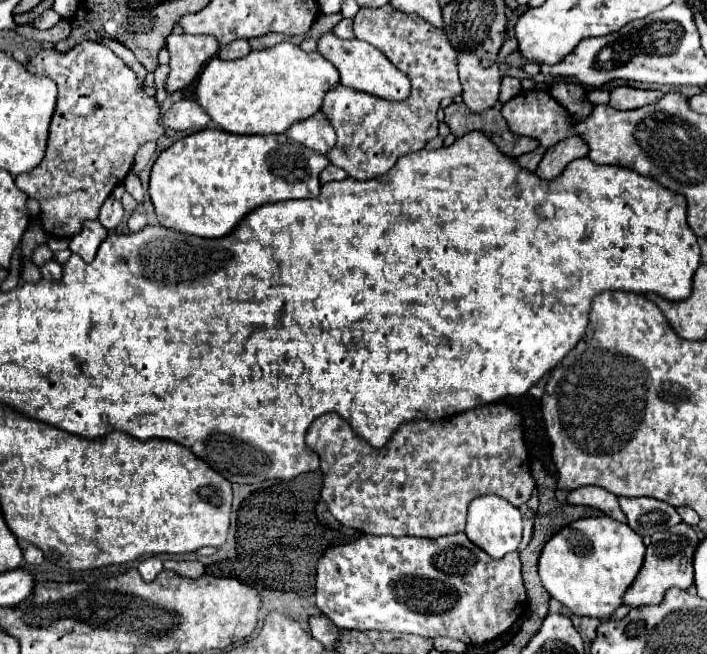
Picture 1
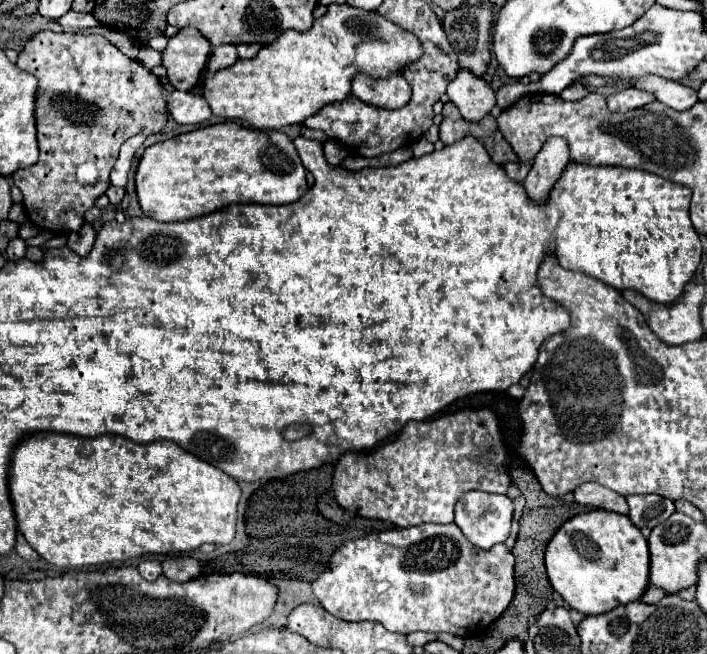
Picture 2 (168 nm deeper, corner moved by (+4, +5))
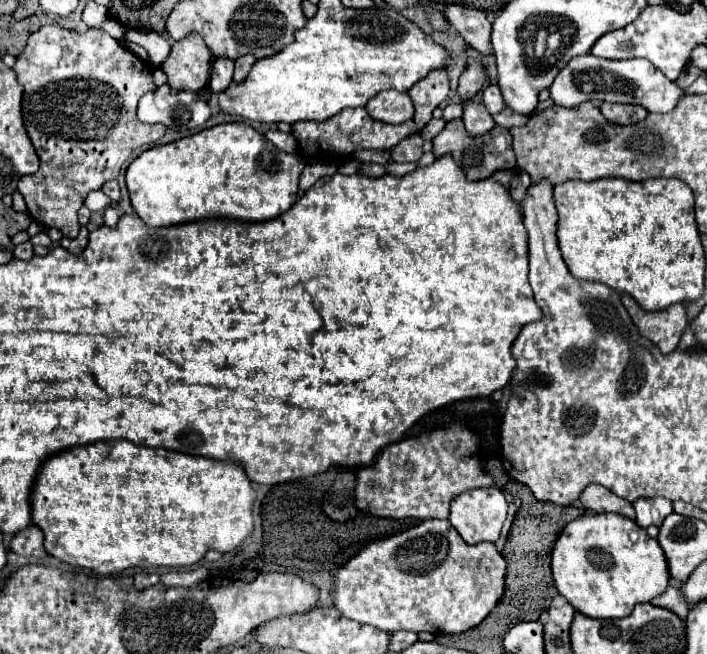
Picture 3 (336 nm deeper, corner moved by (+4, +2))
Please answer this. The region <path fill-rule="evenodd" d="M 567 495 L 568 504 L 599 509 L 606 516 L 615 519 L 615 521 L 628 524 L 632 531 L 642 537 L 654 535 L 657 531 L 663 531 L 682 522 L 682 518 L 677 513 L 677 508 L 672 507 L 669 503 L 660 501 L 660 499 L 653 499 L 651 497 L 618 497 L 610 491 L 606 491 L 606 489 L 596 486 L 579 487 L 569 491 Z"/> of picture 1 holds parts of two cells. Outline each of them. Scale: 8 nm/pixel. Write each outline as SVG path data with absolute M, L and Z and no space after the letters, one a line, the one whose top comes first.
M585 486L569 491L567 503L575 506L588 506L599 509L608 517L612 517L619 523L627 524L627 517L624 516L618 496L602 487Z
M618 497L627 524L638 535L651 536L682 522L677 508L651 497Z

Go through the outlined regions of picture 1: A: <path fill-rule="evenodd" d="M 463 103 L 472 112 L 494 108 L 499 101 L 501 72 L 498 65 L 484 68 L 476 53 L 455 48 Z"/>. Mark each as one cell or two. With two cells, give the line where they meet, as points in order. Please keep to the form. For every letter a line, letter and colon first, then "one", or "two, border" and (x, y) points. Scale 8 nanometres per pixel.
A: one

